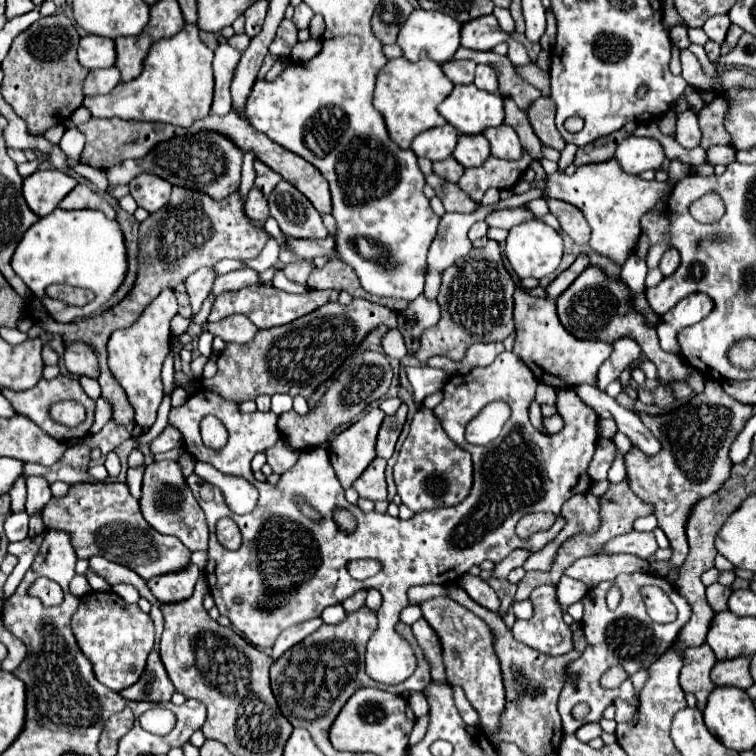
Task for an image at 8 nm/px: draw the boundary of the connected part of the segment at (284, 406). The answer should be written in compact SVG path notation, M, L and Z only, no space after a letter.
M274 394L272 396L272 410L276 414L292 410L292 396L290 394Z

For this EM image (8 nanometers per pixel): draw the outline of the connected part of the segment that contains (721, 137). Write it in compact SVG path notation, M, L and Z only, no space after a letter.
M717 96L705 105L698 116L702 128L702 148L708 150L712 146L732 146L732 136L724 128L724 116L728 112L728 104L722 96Z

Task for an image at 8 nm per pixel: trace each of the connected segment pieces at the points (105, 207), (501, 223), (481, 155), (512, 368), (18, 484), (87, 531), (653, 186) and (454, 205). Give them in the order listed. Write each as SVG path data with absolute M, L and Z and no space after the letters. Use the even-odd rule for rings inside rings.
M78 184L60 204L58 208L62 210L80 210L80 208L92 208L92 210L102 210L108 218L114 218L114 210L110 208L110 204L92 188L88 188L86 184Z
M520 206L520 208L506 208L506 210L496 210L492 212L486 222L488 226L492 228L504 228L504 230L510 230L512 226L520 224L520 222L526 222L526 220L534 220L536 216L532 214L532 210L528 206Z
M460 134L454 158L464 166L480 166L490 156L490 144L482 134Z
M502 352L490 366L474 368L470 374L458 374L446 382L444 400L434 408L434 416L440 420L450 440L472 454L474 484L464 502L446 508L422 510L406 522L380 512L366 514L358 504L350 504L324 448L300 454L298 462L280 476L278 484L258 482L252 476L250 460L256 453L277 442L278 416L274 412L244 414L240 412L240 402L226 400L210 390L198 390L182 406L172 408L168 424L182 432L186 452L194 456L194 460L208 462L224 474L242 476L260 492L258 506L244 516L236 516L226 508L218 488L212 488L214 498L210 502L198 496L198 504L206 512L210 526L208 564L214 564L214 568L208 568L206 580L220 614L226 616L254 646L266 650L274 646L282 630L320 616L328 604L344 602L360 589L376 588L382 594L382 604L377 611L378 628L366 648L366 674L382 684L404 682L416 670L412 646L396 632L402 608L408 606L406 590L414 584L456 582L472 566L478 566L484 560L500 562L516 548L530 548L532 552L538 552L564 528L560 508L576 492L574 488L578 482L580 492L586 492L590 486L586 468L598 438L596 412L584 406L580 398L576 398L574 390L558 390L558 410L564 418L564 428L558 434L542 434L528 418L536 386L538 380L514 352ZM494 400L510 404L512 420L494 442L486 446L468 444L464 440L466 424ZM206 414L216 416L230 434L228 444L220 450L204 446L200 438L198 418L204 418ZM296 496L302 496L314 512L320 514L318 522L302 514L300 506L294 502ZM336 506L348 508L356 516L356 532L346 534L338 530L332 520L332 510ZM528 512L552 512L556 522L546 532L538 532L528 540L522 540L514 528L520 516ZM224 516L232 518L242 532L242 546L238 550L226 550L216 538L216 522ZM378 550L384 566L382 572L366 580L354 580L348 576L348 560L378 560ZM234 598L240 598L240 604L236 604Z
M22 476L14 482L14 486L10 490L10 498L12 498L12 510L14 512L24 508L24 502L26 502L26 482L24 482Z
M80 482L70 486L64 498L52 498L44 510L42 520L46 528L66 530L72 536L72 546L78 558L104 556L116 564L134 570L148 580L162 572L174 572L190 562L190 550L176 538L154 530L140 512L138 500L130 494L126 484L114 482Z
M610 160L602 164L580 166L572 176L560 174L560 172L548 176L546 194L550 198L556 198L580 208L592 228L590 248L596 254L616 262L618 266L624 266L628 256L636 250L636 244L640 238L638 222L642 214L646 214L648 210L656 206L656 202L664 196L669 185L669 180L646 182L636 174L626 174L618 160Z
M436 174L426 176L426 184L430 184L434 188L436 196L442 200L446 212L464 212L464 214L470 214L470 212L474 212L478 208L478 204L458 184L446 182L446 180L442 180Z

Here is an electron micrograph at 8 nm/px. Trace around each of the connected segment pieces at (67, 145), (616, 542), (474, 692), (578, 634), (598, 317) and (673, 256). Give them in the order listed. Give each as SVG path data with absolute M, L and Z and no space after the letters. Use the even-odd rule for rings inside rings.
M68 128L66 134L60 140L60 148L68 154L68 166L74 166L82 148L84 148L84 136L76 128Z
M632 530L628 534L616 536L614 540L608 540L598 550L598 554L620 554L620 552L626 552L626 554L636 554L636 556L642 556L644 560L648 560L656 550L658 550L658 544L656 544L654 532L634 532Z
M448 596L426 600L420 604L420 608L422 608L422 616L440 636L448 682L464 688L466 698L470 700L472 708L480 716L480 730L490 736L498 734L500 716L506 708L506 692L504 692L504 682L502 682L500 660L494 650L492 628L482 618L478 618L476 614L472 614L468 608L460 606L458 602L450 600Z
M576 622L576 624L570 624L570 630L572 630L572 640L574 640L574 650L582 652L586 648L586 638L584 638L582 626Z
M586 268L570 286L568 290L558 296L556 300L560 322L568 332L578 336L580 340L606 340L614 342L618 336L634 336L640 348L644 350L646 358L652 360L658 368L658 382L688 382L694 368L678 354L664 352L658 344L658 336L654 328L648 328L644 318L634 312L630 302L630 290L622 280L610 280L598 268ZM624 312L624 314L622 314Z
M668 248L668 250L664 252L662 260L660 260L660 272L662 272L664 276L670 276L678 266L680 266L680 256L678 256L678 252L676 252L674 248Z

